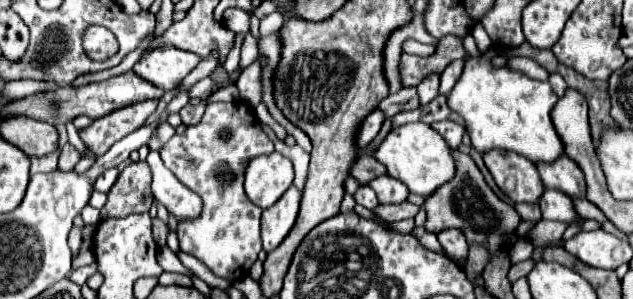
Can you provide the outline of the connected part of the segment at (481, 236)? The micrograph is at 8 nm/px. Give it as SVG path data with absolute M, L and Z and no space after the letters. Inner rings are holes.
M452 150L452 156L456 160L456 176L438 188L430 198L426 198L424 208L428 214L428 220L424 224L430 232L442 232L446 228L460 228L470 244L470 258L466 266L466 274L480 274L484 264L488 262L488 252L496 252L498 248L504 248L502 236L510 232L512 228L520 224L520 216L514 210L514 206L502 202L490 186L484 182L482 172L474 164L474 160L468 154L462 154L458 150Z

